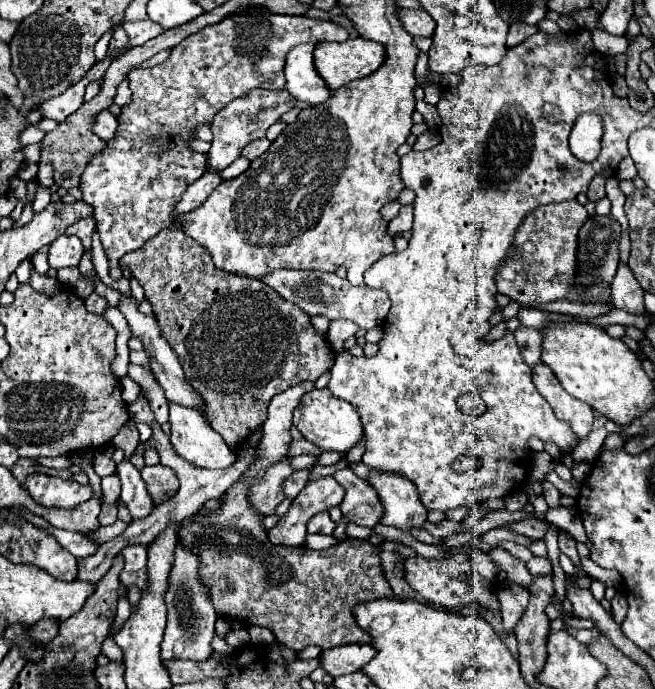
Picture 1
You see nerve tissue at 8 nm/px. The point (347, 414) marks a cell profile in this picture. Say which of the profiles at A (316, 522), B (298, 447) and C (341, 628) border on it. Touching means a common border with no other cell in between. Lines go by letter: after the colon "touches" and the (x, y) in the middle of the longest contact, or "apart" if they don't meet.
A: apart
B: touches (313, 443)
C: touches (299, 404)

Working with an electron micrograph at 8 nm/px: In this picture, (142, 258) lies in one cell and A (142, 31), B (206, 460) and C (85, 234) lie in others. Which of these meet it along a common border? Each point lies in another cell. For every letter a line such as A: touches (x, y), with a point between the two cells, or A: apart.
A: apart
B: touches (218, 433)
C: apart

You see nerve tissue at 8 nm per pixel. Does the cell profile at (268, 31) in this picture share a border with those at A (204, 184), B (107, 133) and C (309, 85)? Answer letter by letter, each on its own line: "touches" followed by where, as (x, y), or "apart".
A: touches (183, 194)
B: touches (116, 130)
C: touches (286, 57)

